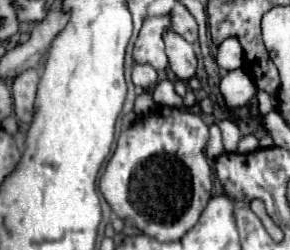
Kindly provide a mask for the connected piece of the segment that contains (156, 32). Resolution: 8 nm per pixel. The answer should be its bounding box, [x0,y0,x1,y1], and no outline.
[133,17,171,71]

